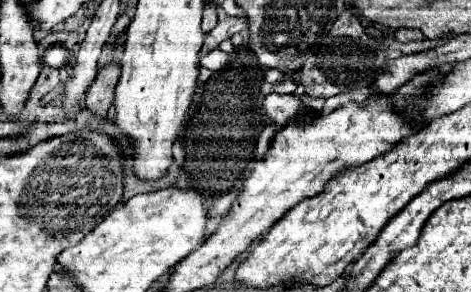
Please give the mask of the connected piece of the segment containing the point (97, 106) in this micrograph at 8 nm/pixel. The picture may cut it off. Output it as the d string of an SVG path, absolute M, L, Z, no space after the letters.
M110 59L106 65L102 65L102 69L98 69L94 85L90 85L90 89L86 91L86 107L100 115L106 115L114 99L118 77L120 77L120 67L118 63L114 63L114 59Z

